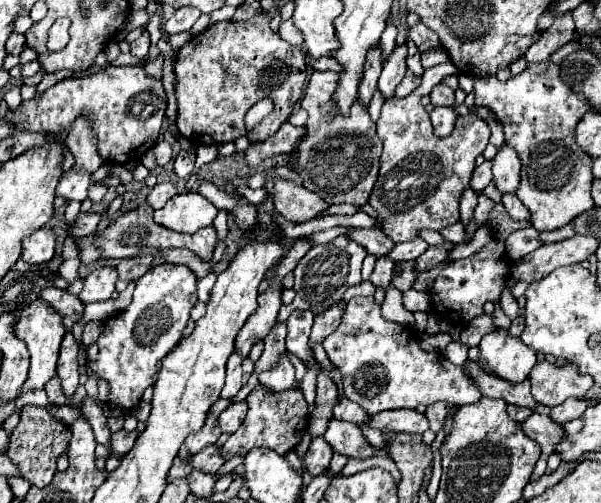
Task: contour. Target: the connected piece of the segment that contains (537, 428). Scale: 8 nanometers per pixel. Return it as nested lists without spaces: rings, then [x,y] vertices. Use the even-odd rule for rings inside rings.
[[[532,413],[530,419],[526,419],[520,425],[522,425],[524,433],[528,437],[532,437],[542,447],[541,456],[530,478],[530,482],[532,482],[539,479],[545,473],[548,457],[554,453],[556,443],[560,443],[560,439],[564,437],[564,427],[554,423],[548,415],[538,415],[538,413]]]

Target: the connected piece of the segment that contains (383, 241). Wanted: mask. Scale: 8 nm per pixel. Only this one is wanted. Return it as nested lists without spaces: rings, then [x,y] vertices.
[[[354,227],[354,229],[350,229],[346,233],[346,239],[352,239],[352,241],[360,243],[368,253],[372,253],[376,257],[386,255],[394,247],[394,241],[388,239],[384,235],[384,231],[374,229],[374,227],[372,229],[358,229],[358,227]]]

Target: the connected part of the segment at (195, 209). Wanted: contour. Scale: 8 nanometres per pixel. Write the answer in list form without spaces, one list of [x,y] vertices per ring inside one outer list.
[[[178,193],[162,209],[154,211],[154,219],[172,231],[196,233],[212,225],[216,213],[218,209],[200,193]]]

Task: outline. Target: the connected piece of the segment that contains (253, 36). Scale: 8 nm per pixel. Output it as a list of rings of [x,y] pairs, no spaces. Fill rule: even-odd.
[[[256,13],[248,21],[222,21],[210,25],[204,33],[192,37],[180,51],[176,53],[174,73],[176,73],[176,99],[178,99],[178,117],[176,125],[182,137],[186,137],[194,145],[210,145],[210,143],[226,143],[234,141],[240,135],[248,135],[254,141],[266,141],[272,137],[280,125],[292,113],[296,101],[302,97],[302,87],[306,81],[306,61],[302,47],[292,47],[284,43],[272,29],[266,15]],[[270,97],[274,101],[274,113],[264,119],[254,131],[244,129],[246,111],[260,99]]]

